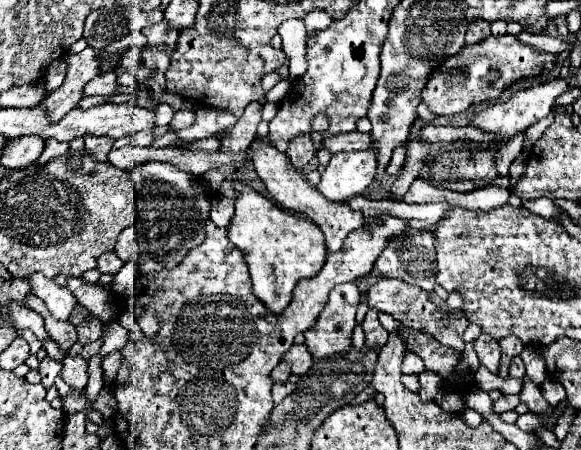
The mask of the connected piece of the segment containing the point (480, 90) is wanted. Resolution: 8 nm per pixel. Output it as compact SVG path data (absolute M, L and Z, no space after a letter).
M508 34L500 38L488 36L480 44L464 46L462 52L458 52L458 56L452 56L450 60L446 60L442 68L434 72L434 76L430 78L430 84L426 84L426 92L422 92L422 100L438 116L468 112L472 106L500 98L500 94L512 84L540 76L546 68L552 68L554 64L556 64L556 54L538 52L522 44L514 36L508 36Z

